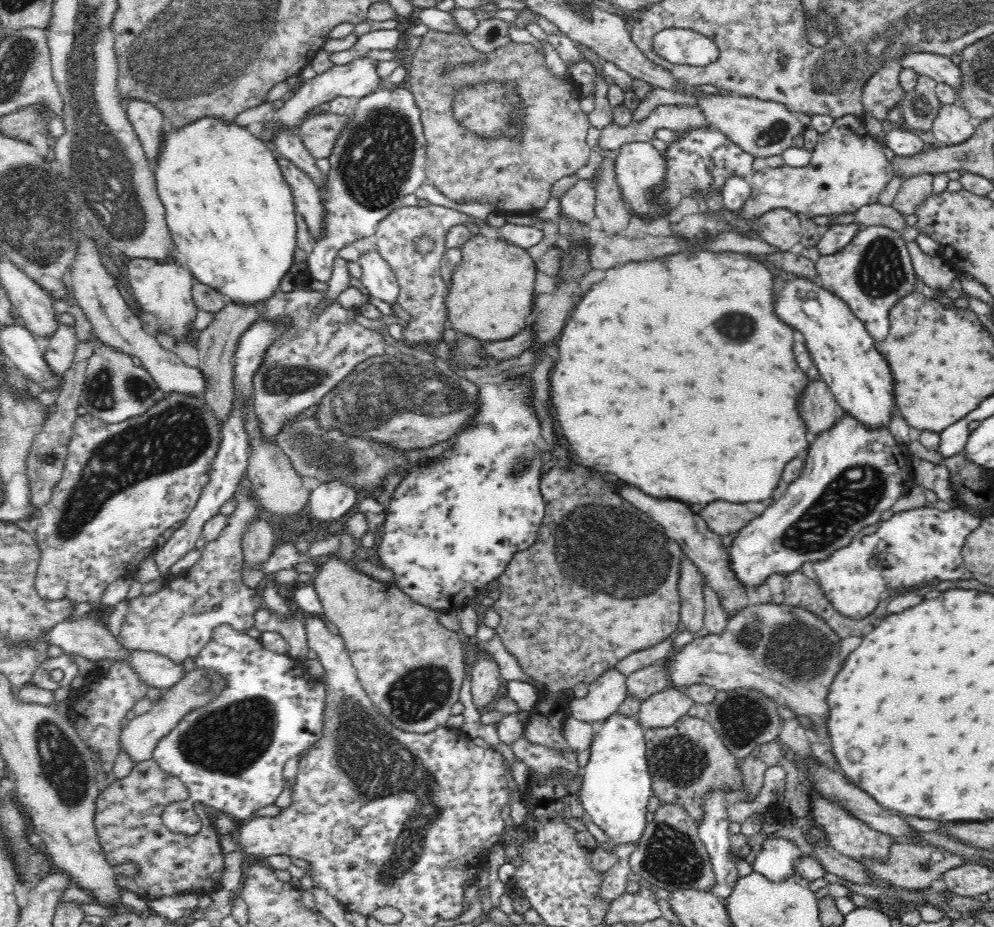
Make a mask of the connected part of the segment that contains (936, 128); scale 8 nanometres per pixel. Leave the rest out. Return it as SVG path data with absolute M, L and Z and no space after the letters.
M957 103L952 106L942 106L942 110L938 112L938 116L933 122L931 131L942 144L957 145L975 133L976 128L970 118L967 110Z

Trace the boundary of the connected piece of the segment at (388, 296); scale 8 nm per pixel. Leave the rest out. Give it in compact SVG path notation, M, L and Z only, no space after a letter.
M374 250L362 253L359 266L361 266L363 276L361 282L368 288L372 297L391 305L397 302L399 284L396 275L380 253Z

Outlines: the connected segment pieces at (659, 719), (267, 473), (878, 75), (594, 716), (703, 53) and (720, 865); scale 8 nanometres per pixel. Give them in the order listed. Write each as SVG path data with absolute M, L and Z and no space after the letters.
M674 686L665 688L639 704L637 713L640 727L647 731L672 726L679 718L687 715L695 704L684 690Z
M253 403L247 406L245 419L247 420L245 423L249 444L251 444L251 454L249 455L246 473L251 480L253 492L259 506L264 510L265 516L267 514L273 514L273 516L298 516L300 511L305 509L305 506L309 506L311 492L303 487L302 478L292 466L288 456L276 445L276 442L262 443L260 425L256 421Z
M889 61L881 67L867 82L861 92L864 109L874 117L886 119L891 108L898 106L905 96L900 85L901 64Z
M608 669L589 684L586 696L572 700L570 714L590 724L607 721L627 697L626 679L627 676L620 671Z
M667 28L656 34L653 40L654 58L660 58L661 62L666 62L668 66L708 66L719 57L718 46L714 45L712 40L690 29Z
M714 792L704 796L703 809L705 815L697 828L701 841L710 854L712 871L715 874L715 885L711 893L720 896L725 901L735 889L740 880L734 854L730 851L730 825L725 801L727 792Z

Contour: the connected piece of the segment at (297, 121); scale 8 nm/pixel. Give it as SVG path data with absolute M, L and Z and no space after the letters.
M366 58L366 60L356 60L352 64L336 65L330 68L328 72L314 76L311 80L307 80L293 96L286 100L285 104L274 112L258 127L260 138L263 138L264 143L273 142L273 140L282 131L292 131L299 129L309 113L318 111L320 105L327 102L332 102L338 96L344 96L355 100L356 98L366 97L367 94L379 88L381 79L376 74L376 64Z

